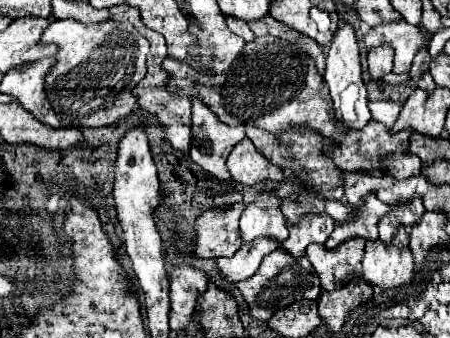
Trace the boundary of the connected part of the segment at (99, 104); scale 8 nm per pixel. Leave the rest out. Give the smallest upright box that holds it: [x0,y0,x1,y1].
[41,19,149,127]

